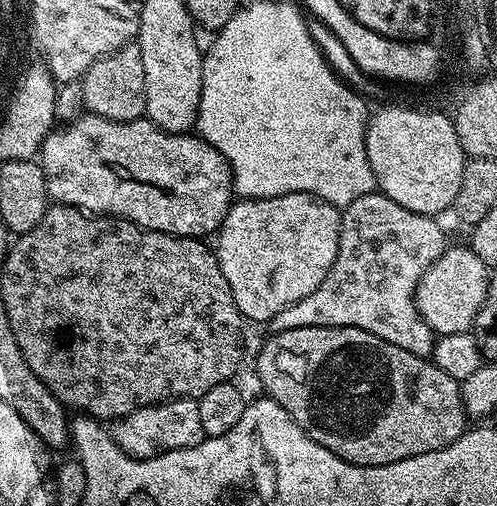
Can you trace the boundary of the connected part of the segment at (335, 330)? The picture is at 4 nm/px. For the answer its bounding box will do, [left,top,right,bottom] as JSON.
[258,325,468,465]

